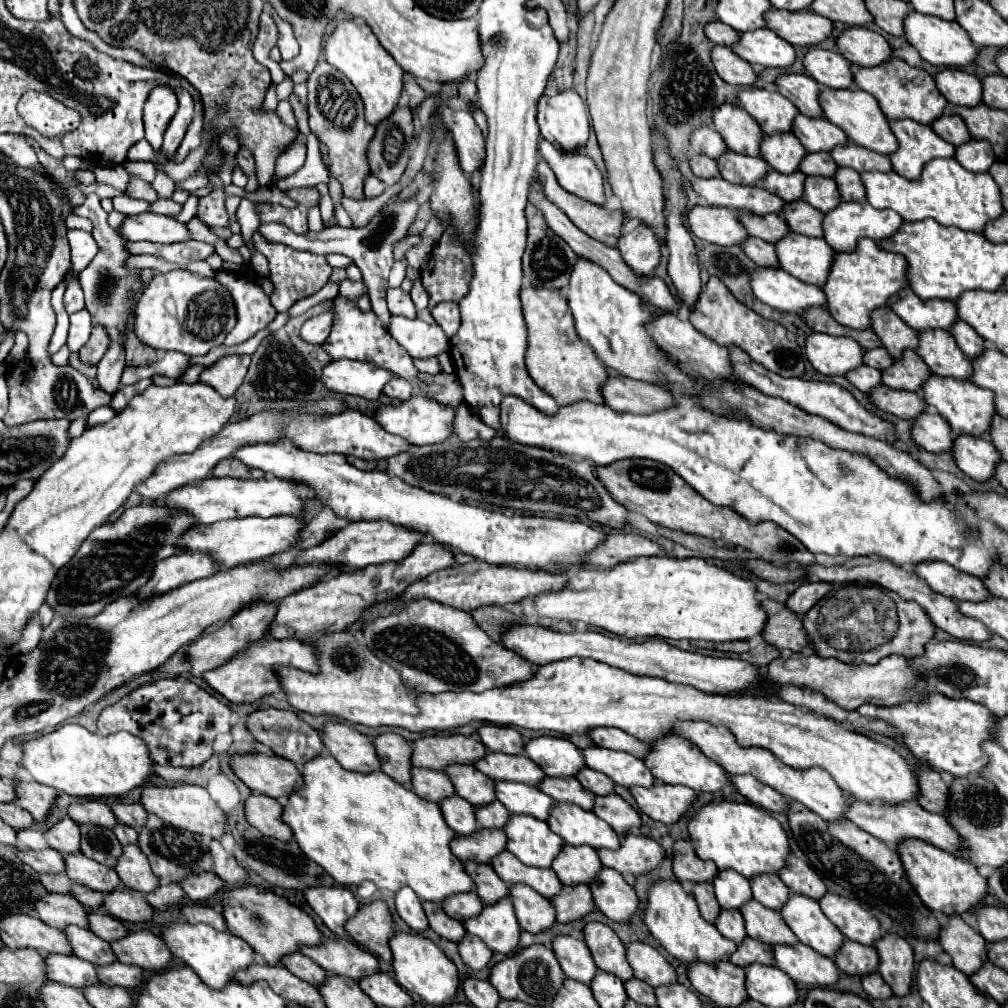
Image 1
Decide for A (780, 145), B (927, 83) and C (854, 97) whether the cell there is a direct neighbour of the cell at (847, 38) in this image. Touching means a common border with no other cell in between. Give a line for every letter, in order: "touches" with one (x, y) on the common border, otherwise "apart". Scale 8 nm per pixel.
A: apart
B: touches (874, 65)
C: apart

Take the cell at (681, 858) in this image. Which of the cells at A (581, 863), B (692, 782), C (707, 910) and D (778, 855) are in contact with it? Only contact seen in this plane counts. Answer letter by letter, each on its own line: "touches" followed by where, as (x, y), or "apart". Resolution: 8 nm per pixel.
A: apart
B: apart
C: touches (702, 882)
D: touches (701, 858)

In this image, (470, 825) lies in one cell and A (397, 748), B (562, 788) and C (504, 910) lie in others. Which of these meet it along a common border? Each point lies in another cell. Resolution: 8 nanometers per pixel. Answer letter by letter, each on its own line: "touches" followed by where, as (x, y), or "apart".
A: apart
B: apart
C: apart

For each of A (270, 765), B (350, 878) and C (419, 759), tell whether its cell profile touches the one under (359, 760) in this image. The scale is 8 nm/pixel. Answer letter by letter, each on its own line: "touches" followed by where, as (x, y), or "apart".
A: apart
B: touches (348, 769)
C: apart

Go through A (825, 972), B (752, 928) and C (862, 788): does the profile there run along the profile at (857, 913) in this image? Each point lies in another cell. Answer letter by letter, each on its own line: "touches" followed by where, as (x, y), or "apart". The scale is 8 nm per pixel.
A: apart
B: apart
C: apart

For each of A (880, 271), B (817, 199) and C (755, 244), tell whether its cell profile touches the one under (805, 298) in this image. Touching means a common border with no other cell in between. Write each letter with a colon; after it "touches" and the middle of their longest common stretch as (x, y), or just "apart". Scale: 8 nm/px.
A: touches (826, 296)
B: apart
C: touches (769, 267)

